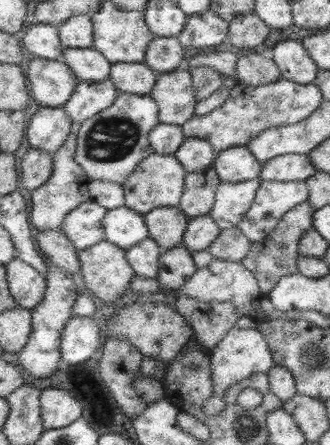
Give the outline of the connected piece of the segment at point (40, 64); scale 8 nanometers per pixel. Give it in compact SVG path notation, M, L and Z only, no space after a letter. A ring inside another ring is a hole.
M39 56L31 57L27 76L40 107L63 108L81 83L67 63Z

